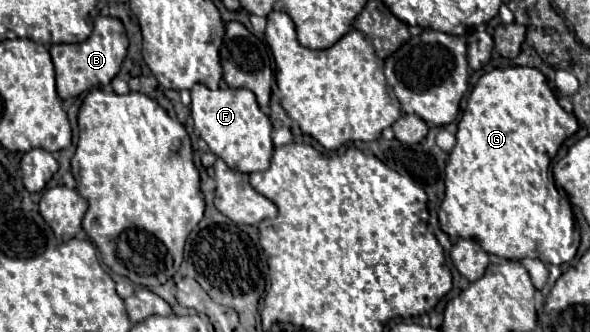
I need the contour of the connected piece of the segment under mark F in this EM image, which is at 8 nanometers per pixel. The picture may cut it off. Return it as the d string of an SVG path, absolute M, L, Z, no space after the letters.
M203 84L191 88L191 118L199 136L207 142L209 150L227 162L229 168L239 172L259 172L267 170L273 142L271 142L271 122L259 110L255 94L245 88L217 88L209 90Z

